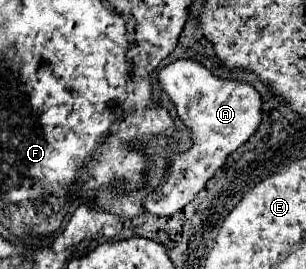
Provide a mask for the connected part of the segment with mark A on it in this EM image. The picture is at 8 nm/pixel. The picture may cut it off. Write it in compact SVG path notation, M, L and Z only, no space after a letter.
M175 60L161 68L157 74L161 90L175 106L183 124L191 130L191 148L183 154L171 156L169 174L163 182L145 196L143 208L157 216L171 216L179 212L193 196L203 190L207 180L225 164L227 156L249 140L249 136L261 124L261 96L243 82L219 80L205 66L195 60Z

